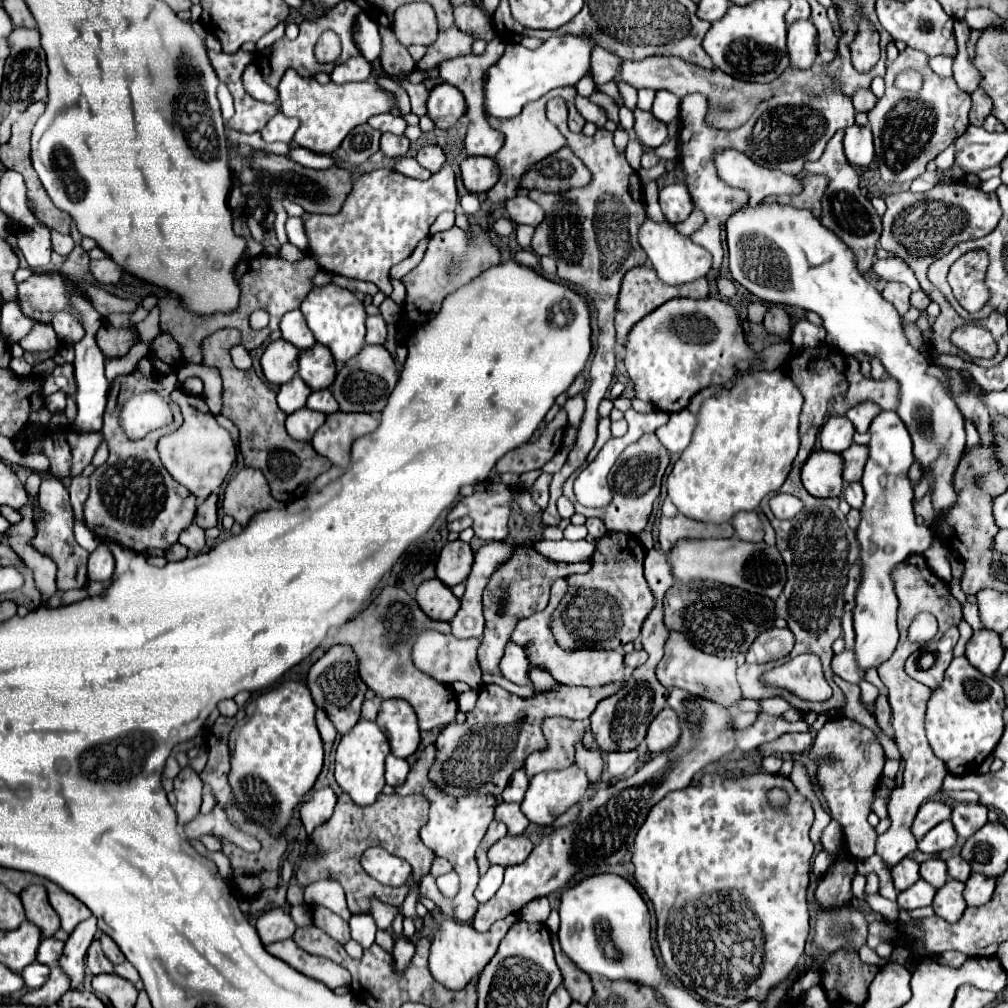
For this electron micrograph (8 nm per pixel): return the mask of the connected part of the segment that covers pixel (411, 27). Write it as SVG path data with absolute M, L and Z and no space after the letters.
M408 3L408 5L402 5L396 11L392 29L394 29L394 35L398 37L398 41L404 47L410 47L414 43L432 45L436 41L436 35L438 35L438 21L436 21L436 15L434 15L434 11L432 11L432 7L428 3Z

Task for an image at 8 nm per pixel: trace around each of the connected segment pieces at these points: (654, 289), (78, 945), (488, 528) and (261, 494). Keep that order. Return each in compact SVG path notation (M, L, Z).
M644 263L640 267L634 267L630 269L624 279L622 279L622 287L620 287L620 293L618 293L618 301L616 301L616 345L620 347L626 347L626 341L628 341L628 333L630 329L640 321L644 319L648 313L652 313L656 307L660 307L662 303L674 299L674 297L708 297L708 281L706 277L700 277L692 283L684 283L684 285L678 285L678 287L672 287L672 285L666 285L658 279L654 267L650 263Z
M90 917L86 921L82 921L70 933L70 937L64 945L64 953L60 957L60 967L64 967L64 971L68 973L68 977L72 981L72 989L76 989L84 979L84 957L86 957L90 943L96 937L96 931L98 931L96 917Z
M480 483L474 487L474 495L464 497L448 513L448 521L470 515L474 519L474 533L484 541L504 541L510 533L508 515L510 515L510 491L504 485Z
M242 467L226 485L222 509L244 527L252 515L274 507L274 503L264 475L258 469Z

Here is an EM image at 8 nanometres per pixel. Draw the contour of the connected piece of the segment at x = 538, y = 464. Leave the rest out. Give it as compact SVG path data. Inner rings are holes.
M562 407L556 417L546 425L542 437L536 443L526 443L512 453L504 455L496 463L498 473L516 473L522 475L532 469L542 469L560 449L562 449L562 435L568 425L566 409Z

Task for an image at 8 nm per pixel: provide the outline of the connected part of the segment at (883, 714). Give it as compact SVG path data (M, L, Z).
M879 695L875 703L874 717L881 729L892 729L891 707L886 695Z

